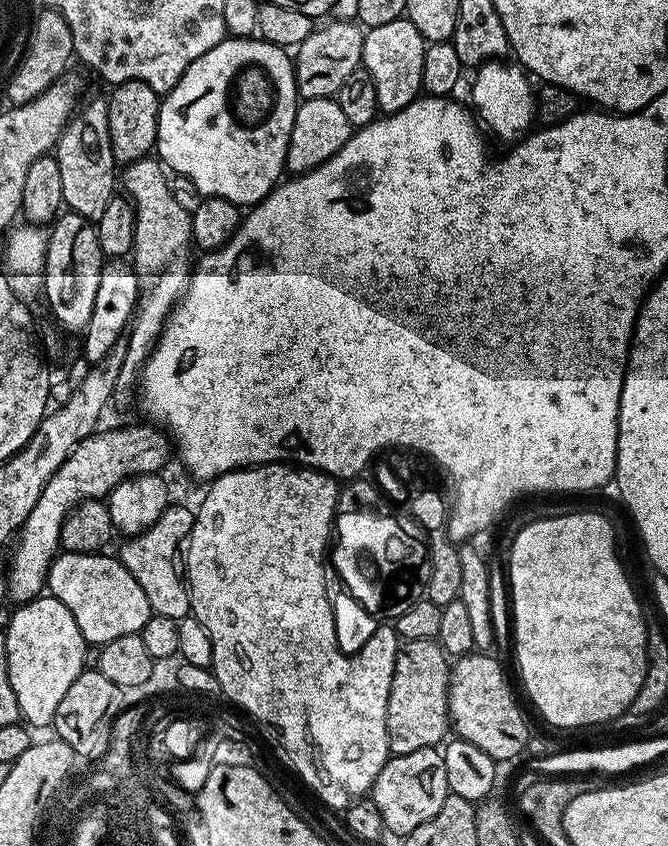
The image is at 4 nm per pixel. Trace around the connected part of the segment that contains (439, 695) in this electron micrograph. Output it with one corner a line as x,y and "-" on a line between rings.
435,639
409,640
401,647
396,659
394,678
390,682
390,698
386,706
388,750
391,755
401,756
414,750
431,748
439,745
449,735
449,675
449,657

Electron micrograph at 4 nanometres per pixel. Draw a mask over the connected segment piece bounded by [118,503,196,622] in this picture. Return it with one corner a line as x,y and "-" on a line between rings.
173,503
154,522
154,526
146,529
141,536
133,536
123,541
118,559
134,574
138,586
150,598
153,613
165,616
179,622
183,616
191,613
190,598
188,597
188,581
186,579
186,560
182,553
185,551
188,536
196,521
195,511
190,507

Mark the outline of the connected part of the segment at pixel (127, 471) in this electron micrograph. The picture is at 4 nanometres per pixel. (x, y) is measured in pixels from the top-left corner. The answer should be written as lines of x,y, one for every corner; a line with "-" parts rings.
144,422
141,428
112,428
109,432
97,430
85,440
76,445
76,449
58,466
58,470
46,482
34,510
24,519
24,527
18,533
15,541
16,553
12,556
12,565
8,568
8,596
15,602
35,600
46,588
48,567
52,565
61,551
60,535
62,526
68,515
84,500
99,500
107,497
114,486
118,486
129,476
147,476
161,471
160,467
174,456
174,445
167,433
159,427

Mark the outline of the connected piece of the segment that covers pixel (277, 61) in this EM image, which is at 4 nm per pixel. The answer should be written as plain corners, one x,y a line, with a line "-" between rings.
226,38
218,46
214,46
214,50
206,50
206,54
202,54
202,58
194,58
194,62
190,62
190,66
184,71
182,78
161,99
160,113
158,114
158,134
156,135
156,147
154,149
155,155
171,171
173,168
178,175
185,176
201,192
199,194
201,197
217,196
218,198
226,198
231,204
237,206
259,204
277,184
281,183
286,172
288,143
290,142
290,134
292,133
298,107
293,63
293,57
285,49
278,47
277,44
268,44
259,38

